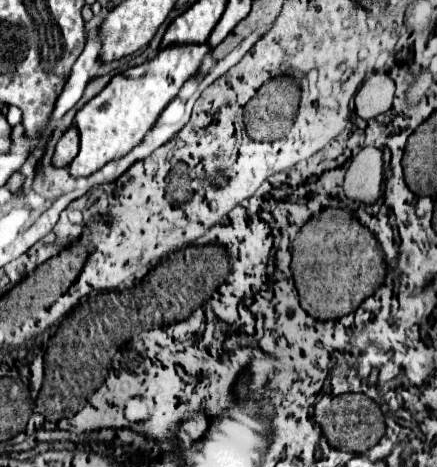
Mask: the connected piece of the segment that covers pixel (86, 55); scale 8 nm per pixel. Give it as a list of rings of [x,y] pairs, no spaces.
[[[94,28],[88,32],[86,48],[78,56],[76,64],[72,66],[68,82],[64,84],[64,90],[60,92],[60,96],[56,100],[56,108],[52,110],[50,122],[60,120],[80,100],[86,84],[90,82],[90,78],[94,76],[94,72],[98,68],[98,52],[100,52],[100,40],[98,40],[98,28]]]

